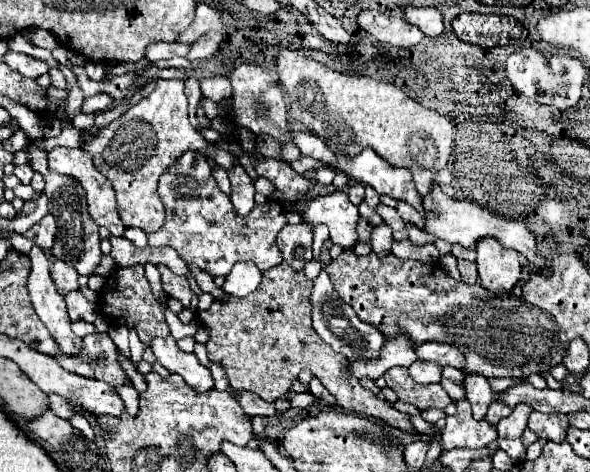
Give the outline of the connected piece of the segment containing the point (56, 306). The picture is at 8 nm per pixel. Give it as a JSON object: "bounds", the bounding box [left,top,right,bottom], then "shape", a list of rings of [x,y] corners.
{"bounds":[26,246,82,354],"shape":[[[32,246],[32,252],[28,254],[30,256],[30,262],[32,262],[32,268],[30,268],[30,276],[28,276],[28,282],[26,282],[26,288],[28,288],[28,296],[32,300],[32,306],[38,314],[38,318],[44,322],[44,326],[50,330],[50,334],[54,336],[54,340],[60,344],[60,350],[64,354],[78,354],[80,348],[82,348],[82,338],[78,338],[72,328],[70,328],[70,318],[68,318],[68,312],[66,312],[66,302],[64,302],[64,296],[54,288],[54,280],[50,276],[50,258],[46,256],[46,252],[42,252],[42,248],[38,246]]]}

